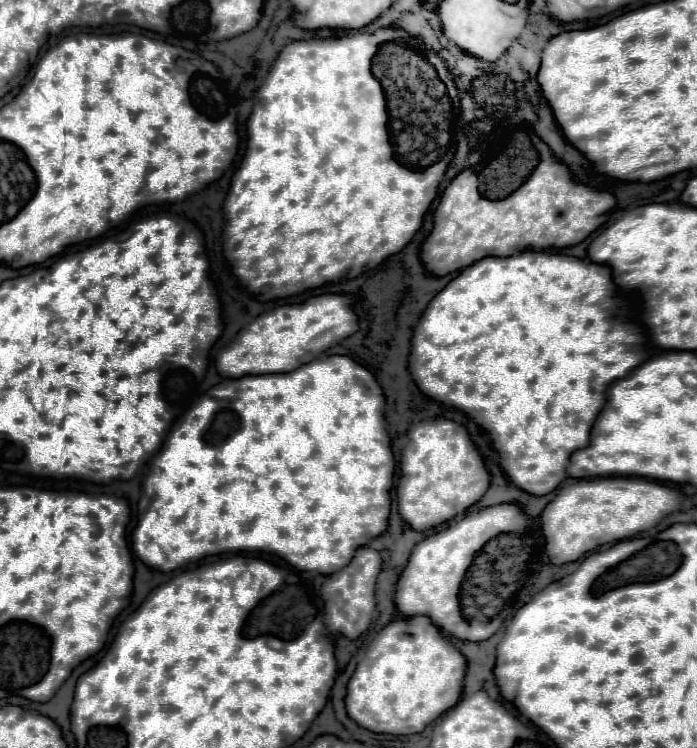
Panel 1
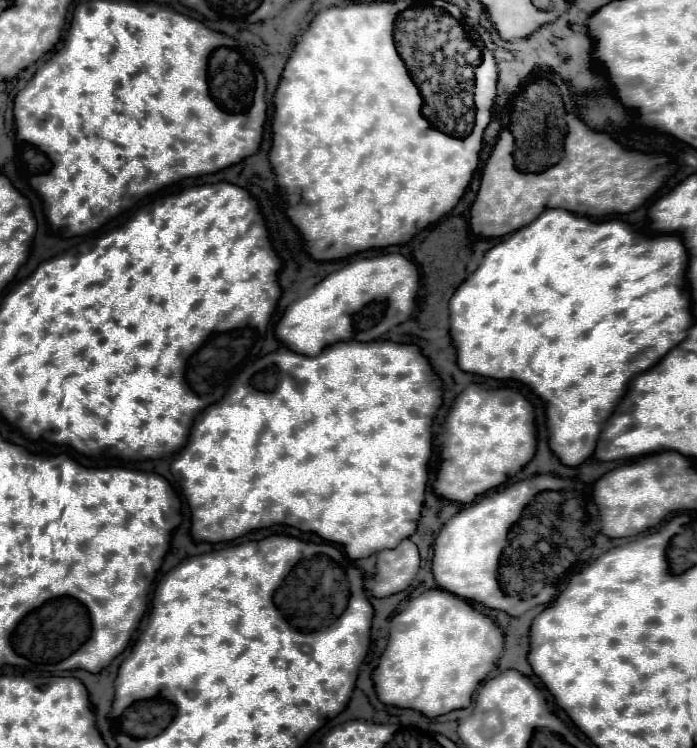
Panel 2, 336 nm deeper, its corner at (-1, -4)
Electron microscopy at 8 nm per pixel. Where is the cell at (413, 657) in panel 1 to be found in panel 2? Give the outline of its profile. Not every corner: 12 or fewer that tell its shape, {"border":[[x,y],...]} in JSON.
{"border":[[443,589],[391,619],[381,703],[471,705],[503,633]]}

